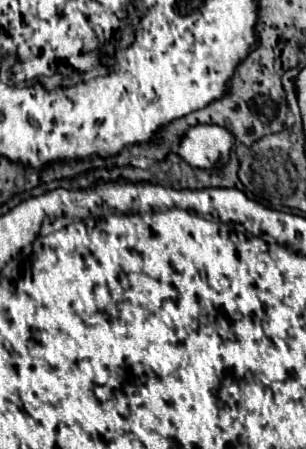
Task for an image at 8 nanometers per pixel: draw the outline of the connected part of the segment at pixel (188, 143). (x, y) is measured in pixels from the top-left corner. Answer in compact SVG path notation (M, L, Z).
M196 125L180 141L180 157L192 167L222 169L228 163L234 137L218 125Z

